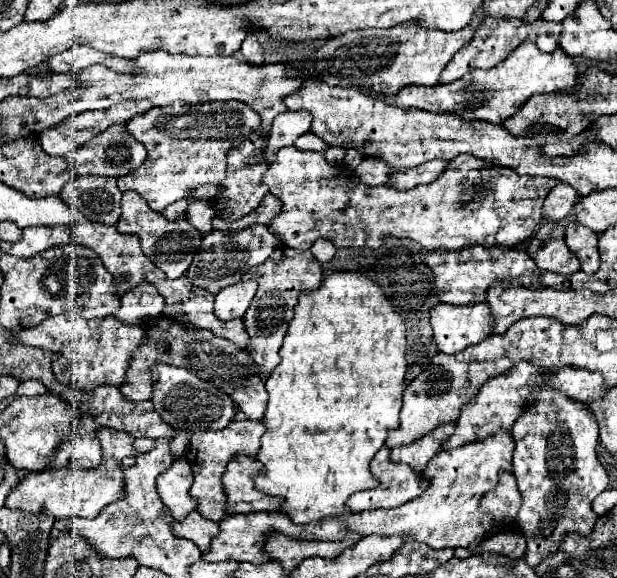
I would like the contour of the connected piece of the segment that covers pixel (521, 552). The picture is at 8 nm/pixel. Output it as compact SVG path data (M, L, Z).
M502 533L494 535L478 545L476 552L495 552L508 555L512 559L524 559L526 555L526 537L522 535L512 535L512 533Z

